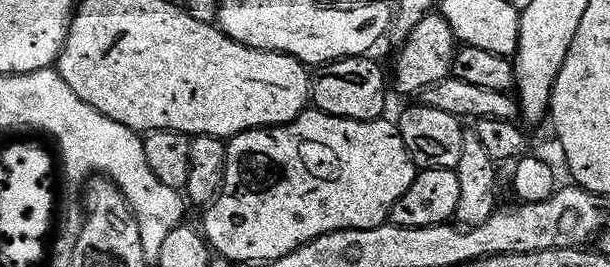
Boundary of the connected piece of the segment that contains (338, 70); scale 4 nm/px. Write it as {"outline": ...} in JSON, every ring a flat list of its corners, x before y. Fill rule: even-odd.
{"outline":[[371,57,339,59,318,68,311,80,311,103,325,114,342,119,373,121,384,118,388,114,389,79,383,76,382,69,373,60]]}

